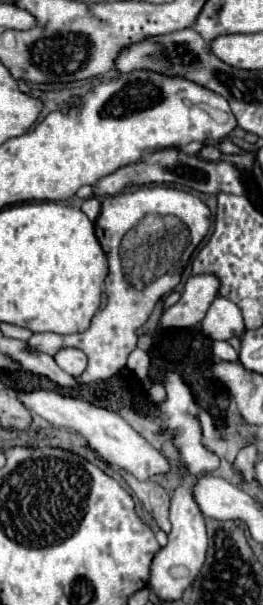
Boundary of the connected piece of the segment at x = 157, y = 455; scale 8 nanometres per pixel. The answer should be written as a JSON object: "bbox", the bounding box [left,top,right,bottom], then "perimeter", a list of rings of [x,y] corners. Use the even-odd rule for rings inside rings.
{"bbox":[18,390,168,480],"perimeter":[[[36,390],[30,394],[20,392],[18,398],[38,416],[42,416],[44,420],[48,420],[52,426],[60,426],[60,428],[68,428],[72,432],[78,432],[86,438],[86,442],[110,464],[120,466],[122,470],[134,474],[138,480],[146,480],[146,476],[156,476],[156,474],[168,474],[168,458],[156,450],[148,440],[144,440],[122,416],[118,416],[116,412],[104,410],[104,408],[96,408],[84,400],[78,398],[66,398],[58,392],[50,392],[50,390]]]}

